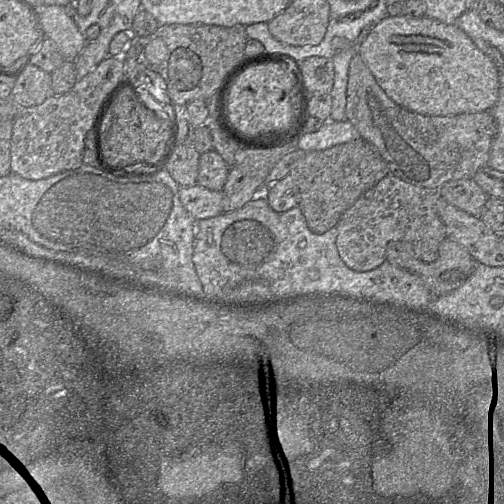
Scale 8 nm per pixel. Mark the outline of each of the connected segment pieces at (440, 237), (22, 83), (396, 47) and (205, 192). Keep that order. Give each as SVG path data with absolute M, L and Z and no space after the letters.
M388 174L366 191L338 221L336 247L345 265L357 272L379 267L386 259L389 242L405 241L412 245L415 258L431 263L438 257L441 242L447 238L436 204L438 190L427 190Z
M29 64L16 77L10 99L19 107L40 105L53 95L51 73Z
M403 15L387 16L370 29L366 38L359 45L359 54L387 96L401 107L418 114L427 116L455 116L490 111L499 97L499 69L456 24L445 24L427 16L418 18L406 17Z
M197 183L180 187L179 198L184 208L196 220L210 218L224 212L223 192L207 189Z

